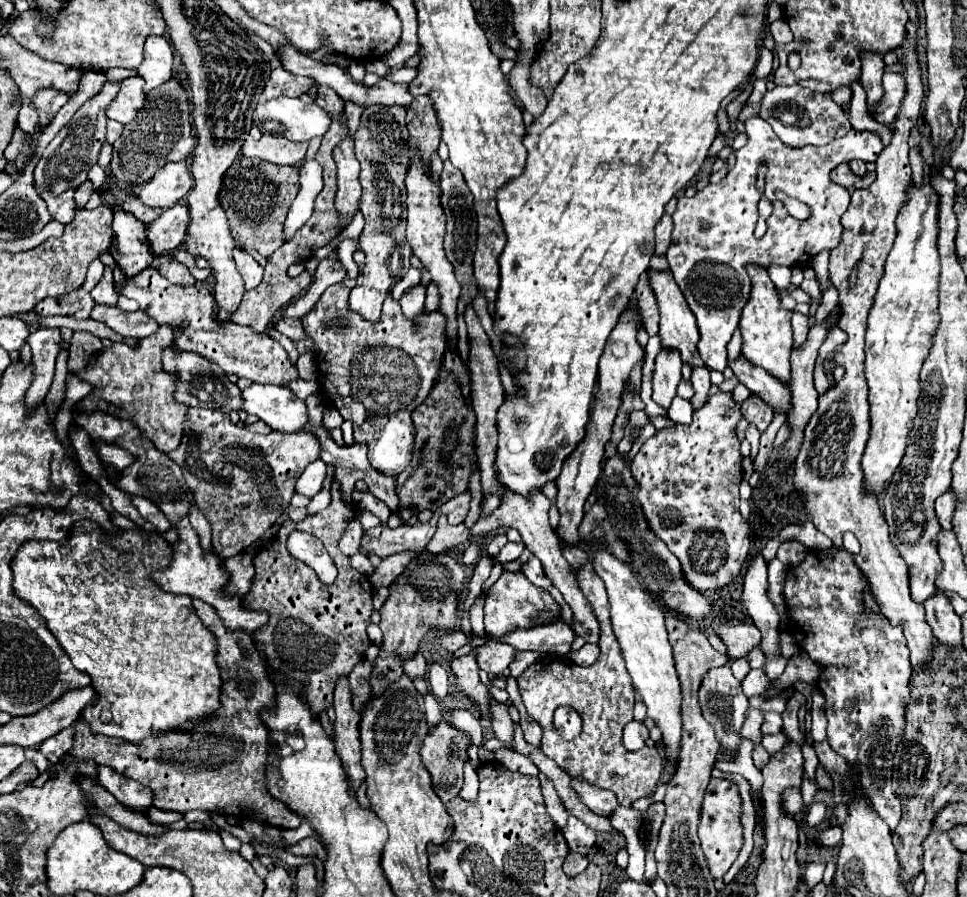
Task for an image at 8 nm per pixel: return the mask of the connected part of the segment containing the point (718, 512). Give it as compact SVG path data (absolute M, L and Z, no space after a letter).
M718 391L716 395L708 397L702 409L694 411L690 425L674 425L670 429L666 427L646 439L630 465L638 485L636 497L642 505L642 513L646 515L646 523L650 525L654 535L662 539L668 549L682 561L682 571L688 585L692 585L692 589L698 589L700 593L724 587L734 581L750 549L750 527L738 509L742 459L740 441L734 429L740 419L740 405L732 399L732 393Z

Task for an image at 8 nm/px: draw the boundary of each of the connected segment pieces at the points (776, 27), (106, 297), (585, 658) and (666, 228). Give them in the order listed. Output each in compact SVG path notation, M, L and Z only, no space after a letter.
M776 19L772 25L770 25L770 31L772 31L772 37L776 43L790 43L794 37L790 35L790 29L786 25L784 19Z
M105 267L102 281L92 289L92 299L96 303L104 305L116 305L118 303L118 293L114 291L113 271Z
M586 643L578 651L570 651L570 659L576 665L582 665L582 667L590 667L598 659L598 655L600 655L600 647L598 645L590 645L590 643Z
M662 215L656 225L656 253L664 255L666 247L670 247L670 233L672 233L672 217Z

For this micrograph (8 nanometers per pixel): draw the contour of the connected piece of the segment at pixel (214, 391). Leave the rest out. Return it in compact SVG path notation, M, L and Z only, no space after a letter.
M172 343L162 353L162 369L170 375L176 375L176 379L178 379L176 389L174 389L174 401L188 405L188 407L218 409L222 413L240 411L242 397L240 397L238 385L230 383L228 375L222 369L218 369L218 365L214 365L212 361L206 361L206 357L202 357L198 353L182 351L182 349L178 349L178 345Z

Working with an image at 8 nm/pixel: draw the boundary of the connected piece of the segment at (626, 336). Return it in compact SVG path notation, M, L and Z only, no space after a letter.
M628 305L626 311L622 313L618 325L614 327L606 349L600 357L600 365L602 365L602 383L598 379L598 393L596 393L596 405L590 417L590 423L586 427L586 437L584 441L574 449L574 453L564 461L562 473L556 479L556 487L558 487L558 495L556 495L556 507L560 511L560 523L556 527L556 535L560 539L560 545L564 547L574 547L580 543L580 533L578 527L582 523L584 517L584 503L586 497L590 495L596 477L600 475L600 459L604 455L604 445L610 439L610 431L612 431L612 423L616 419L616 411L620 407L620 395L624 389L624 383L630 377L630 371L636 363L640 363L644 359L644 349L638 345L636 341L636 327L642 325L638 319L638 311L636 307Z

